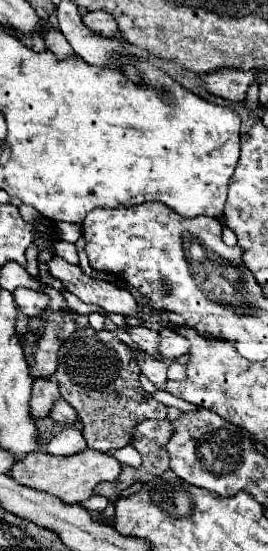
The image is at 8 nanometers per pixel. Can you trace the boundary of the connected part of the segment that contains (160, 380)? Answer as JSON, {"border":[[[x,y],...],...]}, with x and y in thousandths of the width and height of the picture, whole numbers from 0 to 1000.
{"border":[[[500,633],[493,641],[500,641],[500,648],[515,652],[530,677],[575,695],[582,706],[612,710],[612,706],[619,706],[619,691],[627,691],[627,684],[619,684],[619,670],[627,670],[627,662],[619,662],[612,655],[582,655],[582,652],[567,652],[552,641],[515,641],[507,633]]]}

